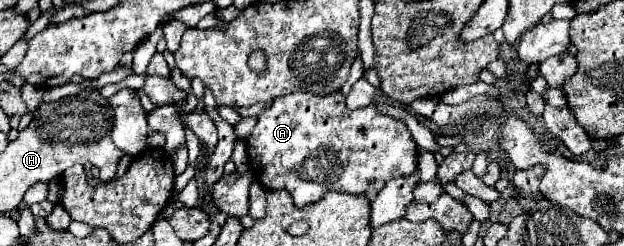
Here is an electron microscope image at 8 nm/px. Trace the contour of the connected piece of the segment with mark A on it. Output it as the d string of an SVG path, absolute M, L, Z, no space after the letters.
M335 91L331 95L293 93L273 99L273 107L259 113L259 121L247 139L249 171L267 189L287 189L295 207L303 207L319 201L323 193L343 191L351 195L365 193L369 201L385 187L389 179L407 177L417 167L417 143L411 137L405 121L381 113L375 105L351 111L345 105L345 97Z

